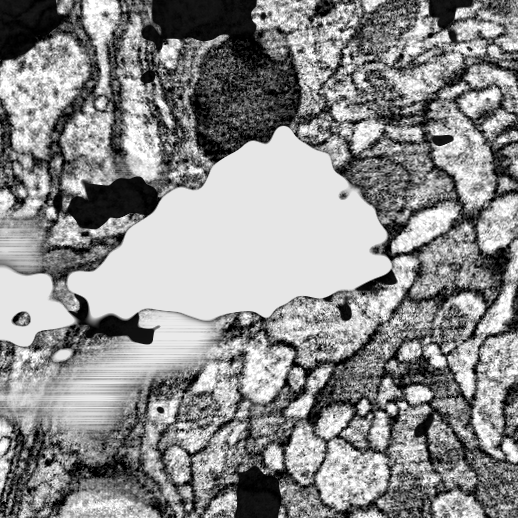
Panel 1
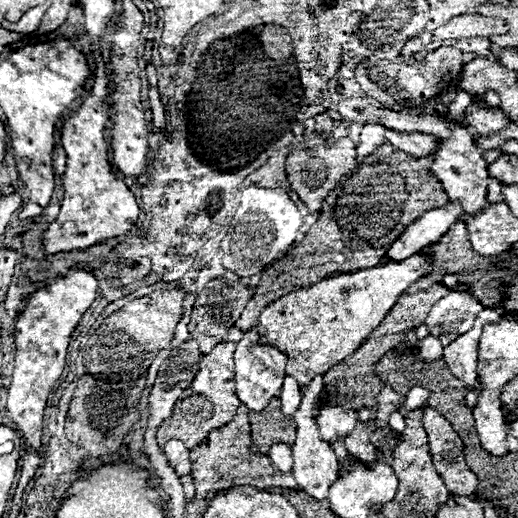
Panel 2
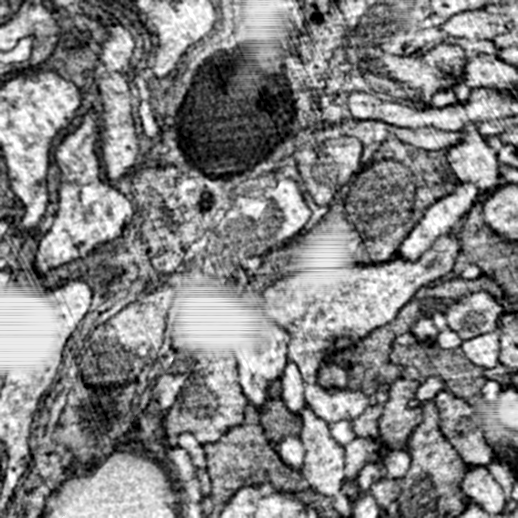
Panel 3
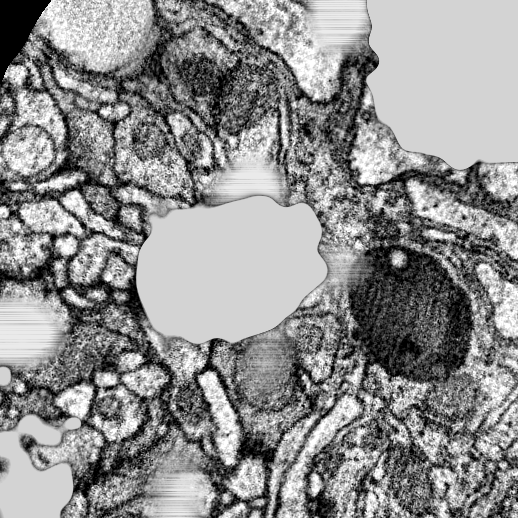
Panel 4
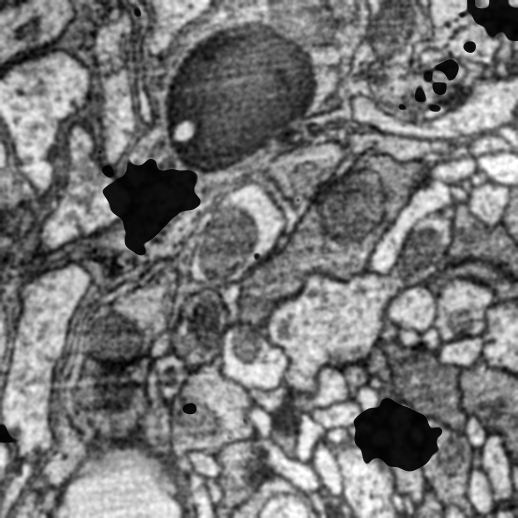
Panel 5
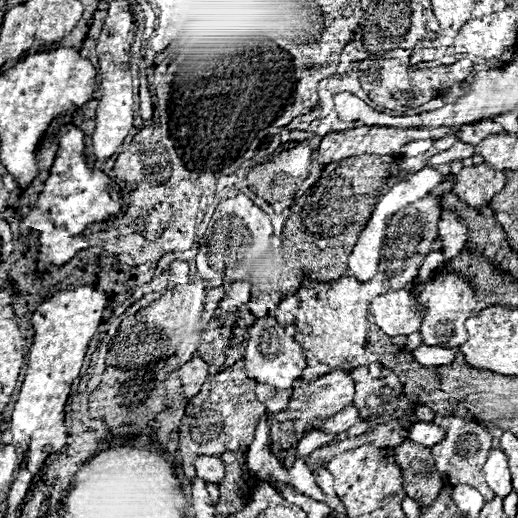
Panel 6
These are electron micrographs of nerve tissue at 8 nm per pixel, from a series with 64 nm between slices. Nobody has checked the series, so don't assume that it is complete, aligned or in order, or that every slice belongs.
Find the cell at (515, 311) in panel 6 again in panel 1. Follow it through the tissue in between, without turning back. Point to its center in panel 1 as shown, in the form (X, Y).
(503, 361)

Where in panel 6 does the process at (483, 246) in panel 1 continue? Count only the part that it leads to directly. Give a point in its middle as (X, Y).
(477, 183)

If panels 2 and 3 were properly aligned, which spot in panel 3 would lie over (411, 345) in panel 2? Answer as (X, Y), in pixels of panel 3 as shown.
(428, 336)

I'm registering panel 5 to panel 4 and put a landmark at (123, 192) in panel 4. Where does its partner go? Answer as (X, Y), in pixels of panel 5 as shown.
(259, 416)

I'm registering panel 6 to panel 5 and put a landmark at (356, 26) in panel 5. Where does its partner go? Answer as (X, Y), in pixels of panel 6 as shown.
(343, 22)

